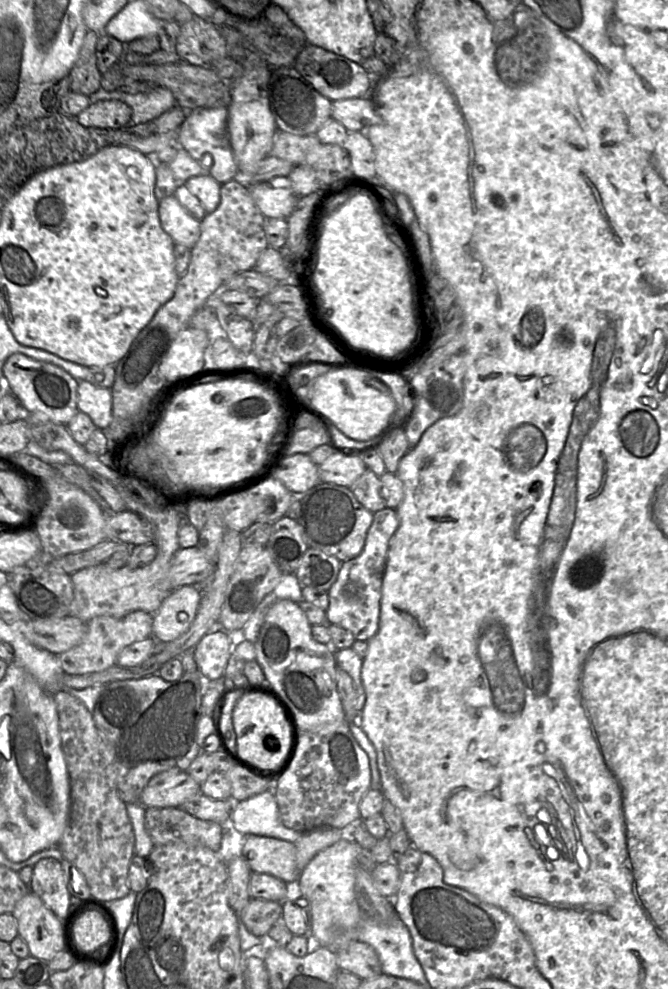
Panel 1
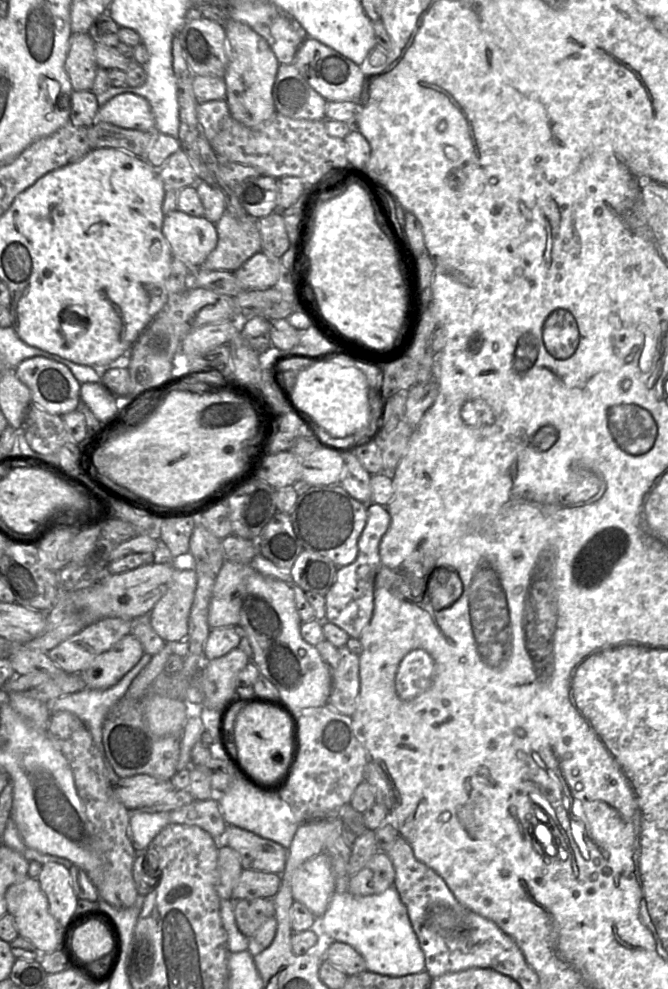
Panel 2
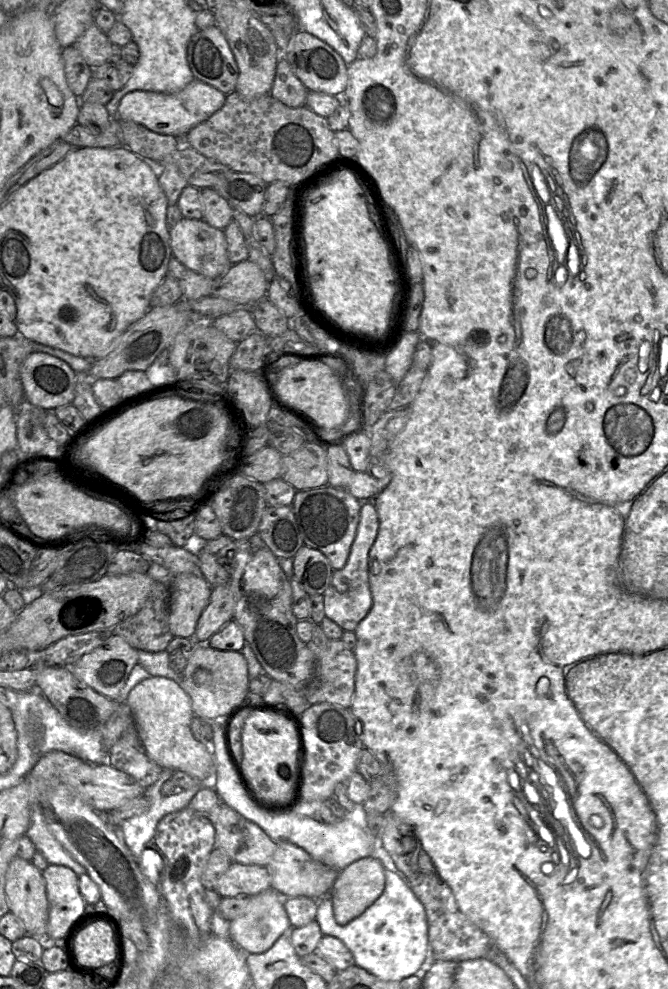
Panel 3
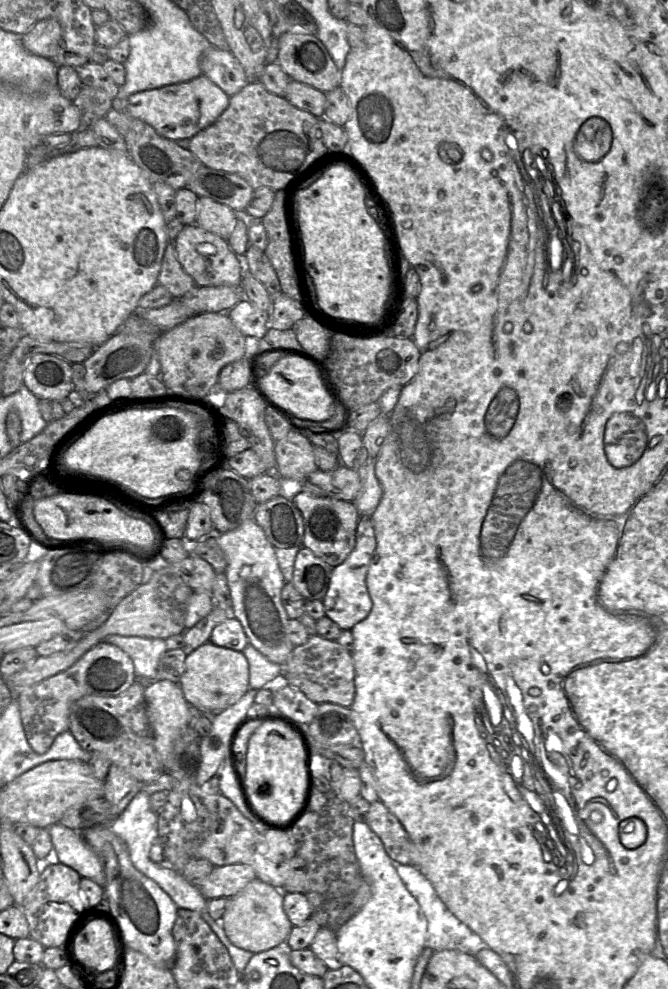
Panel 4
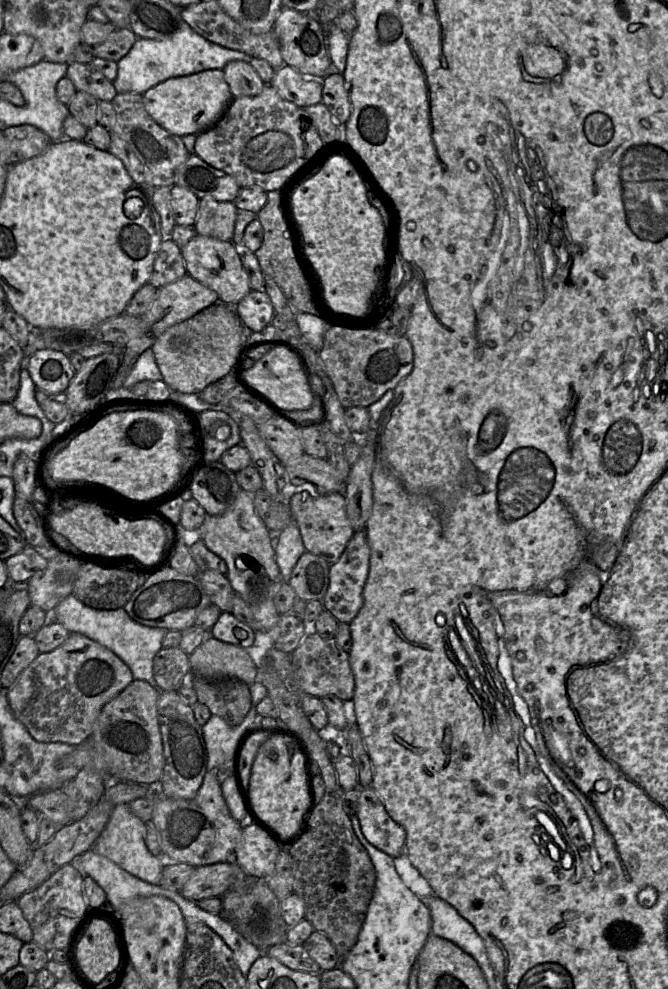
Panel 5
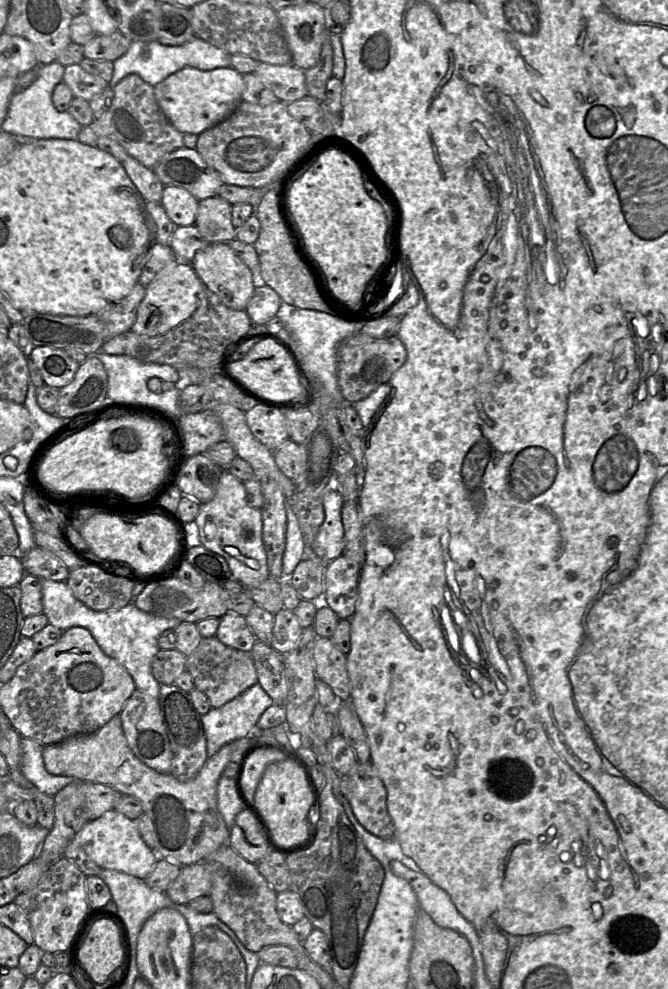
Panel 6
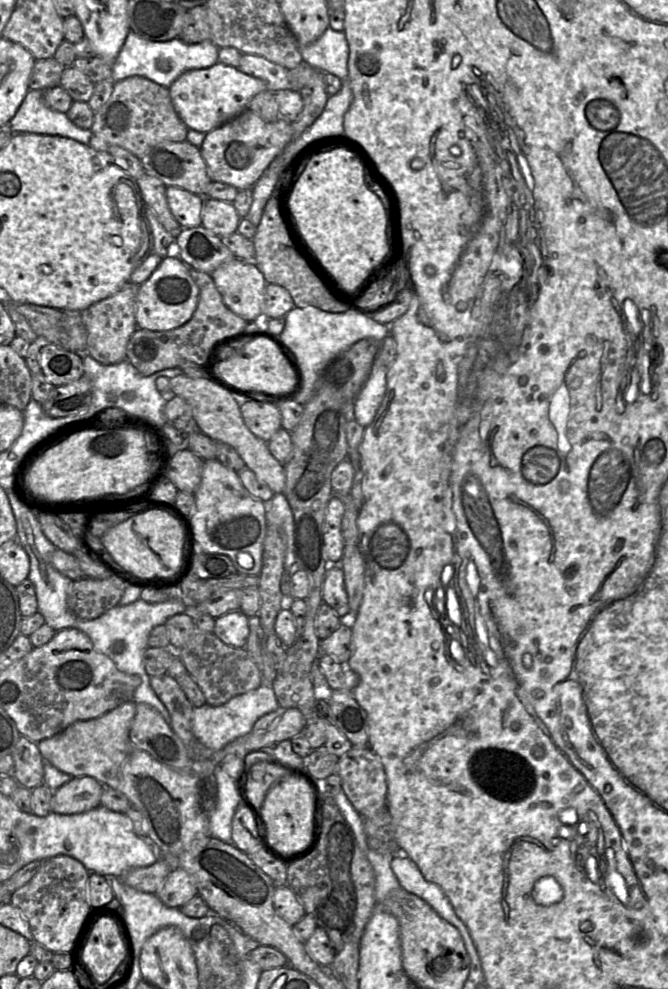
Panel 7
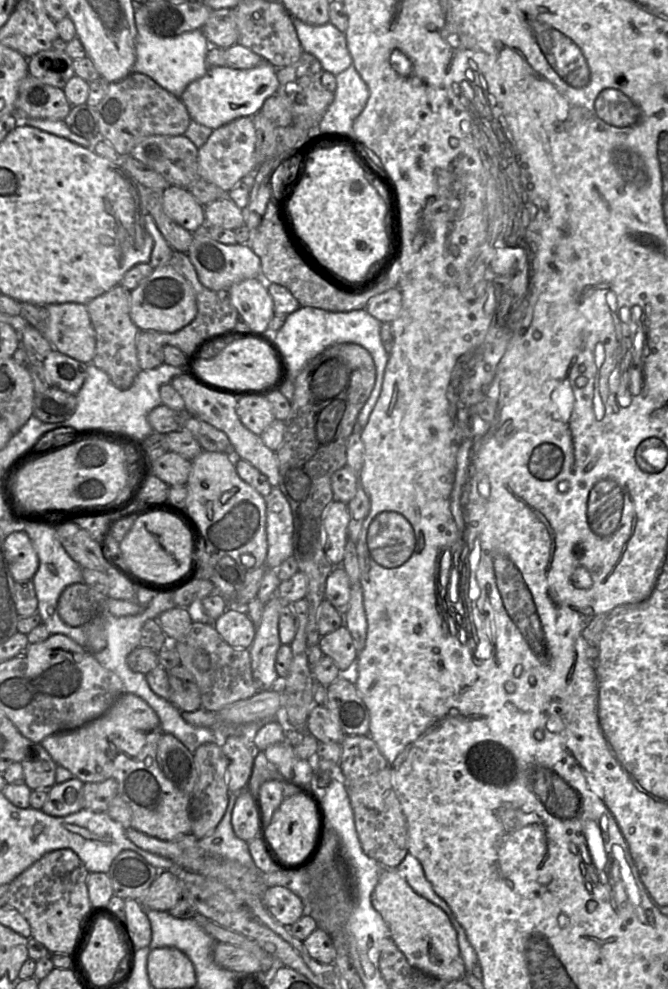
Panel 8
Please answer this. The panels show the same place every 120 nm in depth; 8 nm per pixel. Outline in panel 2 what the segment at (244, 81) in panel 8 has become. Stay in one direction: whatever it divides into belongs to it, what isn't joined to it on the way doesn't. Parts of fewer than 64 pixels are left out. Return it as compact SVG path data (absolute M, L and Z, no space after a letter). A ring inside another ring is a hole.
M122 93L99 107L94 123L107 122L120 128L154 131L155 120L149 102L133 93Z

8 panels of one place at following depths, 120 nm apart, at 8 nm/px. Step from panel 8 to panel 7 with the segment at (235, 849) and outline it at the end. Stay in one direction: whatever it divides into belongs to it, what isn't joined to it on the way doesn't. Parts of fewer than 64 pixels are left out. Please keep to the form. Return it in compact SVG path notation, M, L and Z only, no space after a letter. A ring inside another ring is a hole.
M217 766L214 771L217 795L214 807L208 811L209 836L233 844L231 823L236 809L241 805L236 782Z

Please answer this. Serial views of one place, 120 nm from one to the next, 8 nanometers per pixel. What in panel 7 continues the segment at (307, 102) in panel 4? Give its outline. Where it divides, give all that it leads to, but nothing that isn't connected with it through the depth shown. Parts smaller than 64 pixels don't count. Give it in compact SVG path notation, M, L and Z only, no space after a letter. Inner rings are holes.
M243 53L237 67L241 72L263 80L272 92L290 88L288 69L255 55Z

